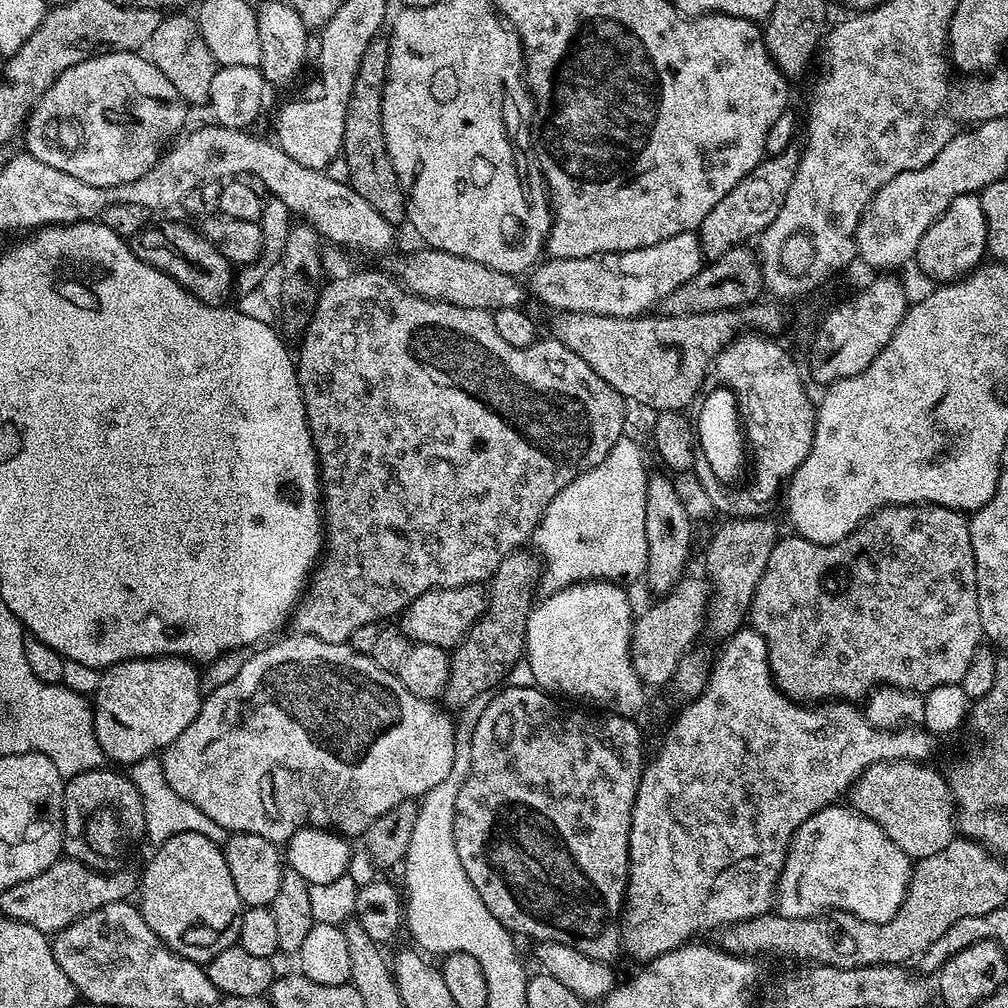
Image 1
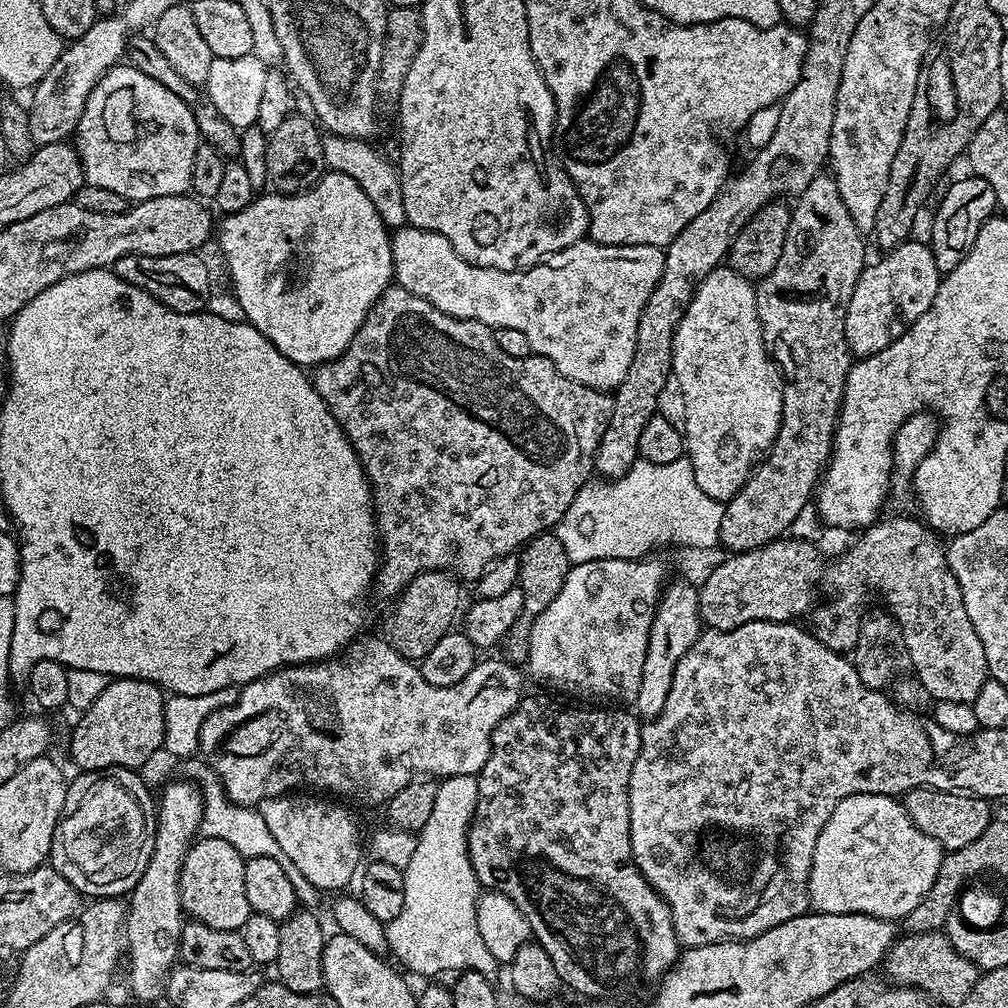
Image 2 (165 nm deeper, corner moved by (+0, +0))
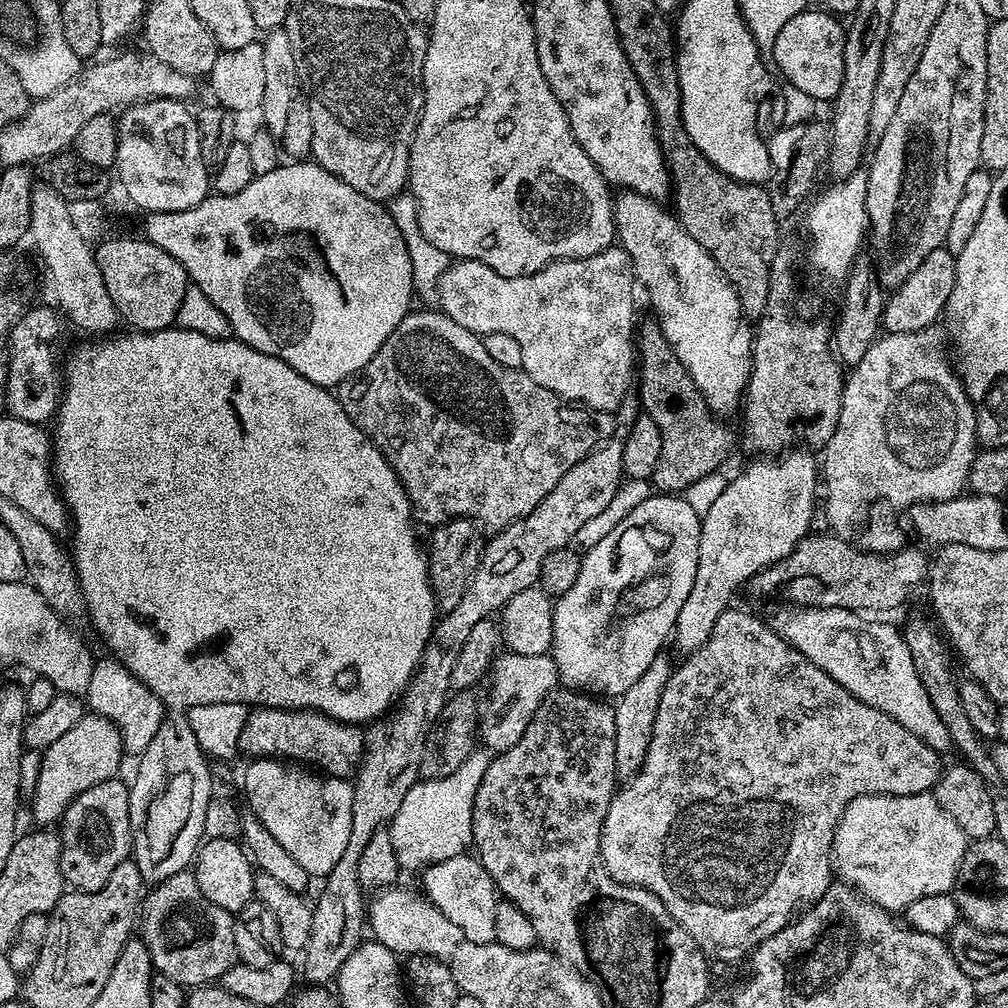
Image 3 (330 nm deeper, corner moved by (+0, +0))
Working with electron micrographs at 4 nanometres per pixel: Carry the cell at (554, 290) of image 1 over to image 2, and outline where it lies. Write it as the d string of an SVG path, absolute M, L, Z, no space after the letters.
M405 226L395 229L391 233L391 238L392 275L399 287L405 288L410 294L418 294L418 298L426 298L426 302L430 302L430 306L442 310L442 314L450 314L459 320L477 320L487 324L493 330L497 328L519 330L520 333L526 334L533 353L537 356L545 356L566 378L570 378L574 382L582 382L582 386L590 386L591 388L601 390L615 390L626 378L626 370L630 370L630 362L634 362L634 346L636 345L636 335L638 334L638 318L642 318L642 306L646 306L646 298L650 298L650 294L654 294L654 286L658 286L658 282L662 278L662 270L664 269L663 248L658 246L598 244L591 238L574 242L570 246L550 254L545 260L541 260L540 263L532 268L526 268L519 272L483 268L477 264L466 262L460 257L458 250L454 250L454 246L450 246L450 242L446 242L446 238L442 238L442 234L434 234L430 230Z

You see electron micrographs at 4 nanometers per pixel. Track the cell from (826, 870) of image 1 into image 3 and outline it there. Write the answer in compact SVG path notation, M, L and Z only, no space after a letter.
M932 792L909 796L859 796L846 806L832 833L834 872L865 900L896 914L930 894L951 893L969 838L938 806Z

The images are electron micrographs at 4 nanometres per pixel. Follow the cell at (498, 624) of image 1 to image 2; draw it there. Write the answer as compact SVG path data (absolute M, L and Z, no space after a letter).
M552 530L538 534L533 540L528 541L519 553L518 559L520 562L518 586L524 599L524 615L516 619L514 626L510 626L510 630L504 635L502 656L509 664L520 666L527 661L530 654L532 621L538 618L538 614L542 614L542 610L546 610L546 606L550 606L550 602L554 602L554 598L558 598L562 582L566 582L570 561L562 542Z

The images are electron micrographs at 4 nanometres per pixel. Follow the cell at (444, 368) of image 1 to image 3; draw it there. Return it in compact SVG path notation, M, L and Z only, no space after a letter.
M434 310L434 312L409 311L408 315L398 322L394 334L382 342L378 354L370 358L370 362L364 367L364 371L353 376L352 379L344 381L338 388L338 399L342 410L362 430L365 436L369 436L378 446L378 450L392 464L394 474L402 482L402 486L408 495L408 501L412 503L413 517L421 525L439 526L448 520L463 518L475 522L485 533L495 534L501 532L506 526L510 526L515 520L521 520L554 486L570 466L582 462L594 449L603 444L616 432L616 418L611 412L587 408L584 404L578 404L571 400L564 400L558 394L546 390L546 386L538 386L534 378L519 368L507 368L499 362L494 362L486 350L483 339L477 333L466 330L466 326L458 326L458 322L450 319L445 312Z

